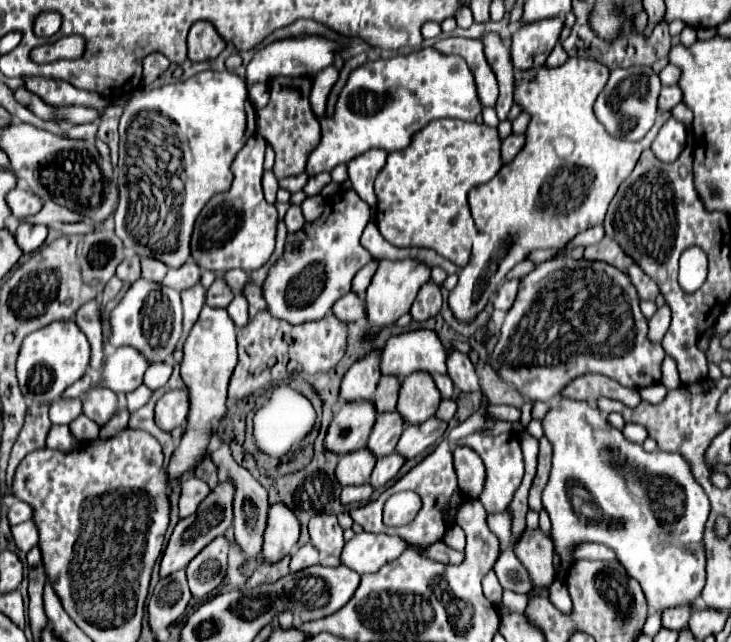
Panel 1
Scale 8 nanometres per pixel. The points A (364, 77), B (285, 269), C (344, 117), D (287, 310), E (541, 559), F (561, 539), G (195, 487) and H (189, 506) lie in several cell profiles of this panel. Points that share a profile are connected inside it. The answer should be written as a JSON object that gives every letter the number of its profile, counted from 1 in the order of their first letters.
{"A":1,"B":2,"C":1,"D":2,"E":3,"F":4,"G":5,"H":5}

